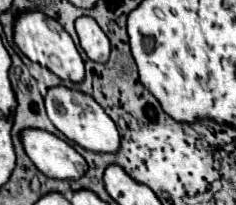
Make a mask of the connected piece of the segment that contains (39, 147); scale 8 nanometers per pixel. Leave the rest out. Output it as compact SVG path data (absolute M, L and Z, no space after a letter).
M22 129L20 139L26 155L48 177L78 179L88 169L84 157L68 141L48 131Z

